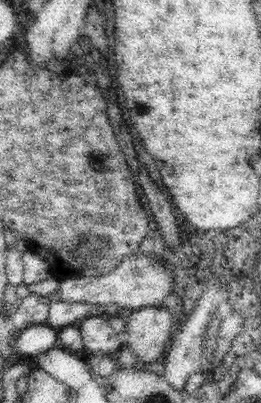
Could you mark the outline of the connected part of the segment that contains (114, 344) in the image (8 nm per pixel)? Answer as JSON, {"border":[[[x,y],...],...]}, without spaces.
{"border":[[[96,313],[82,319],[79,330],[83,339],[85,354],[101,354],[116,356],[124,343],[122,334],[115,332],[109,319]]]}

